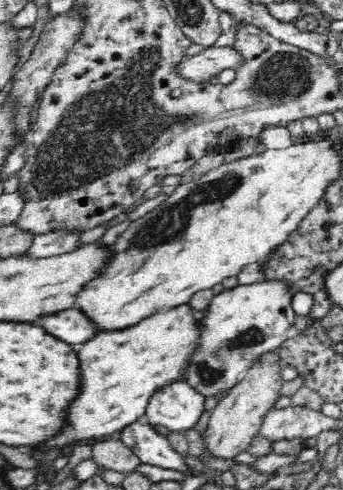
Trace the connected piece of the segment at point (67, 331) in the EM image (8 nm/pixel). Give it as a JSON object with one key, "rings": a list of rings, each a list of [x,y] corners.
{"rings":[[[68,309],[64,313],[56,313],[56,317],[48,317],[48,321],[38,323],[44,325],[44,329],[52,329],[56,337],[64,337],[68,343],[86,343],[100,333],[94,319],[90,319],[82,309]]]}

